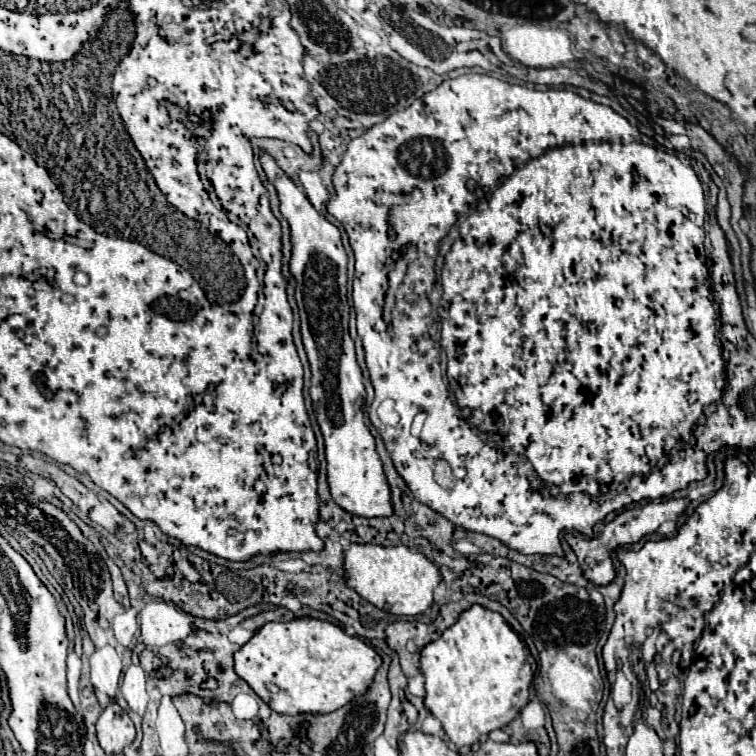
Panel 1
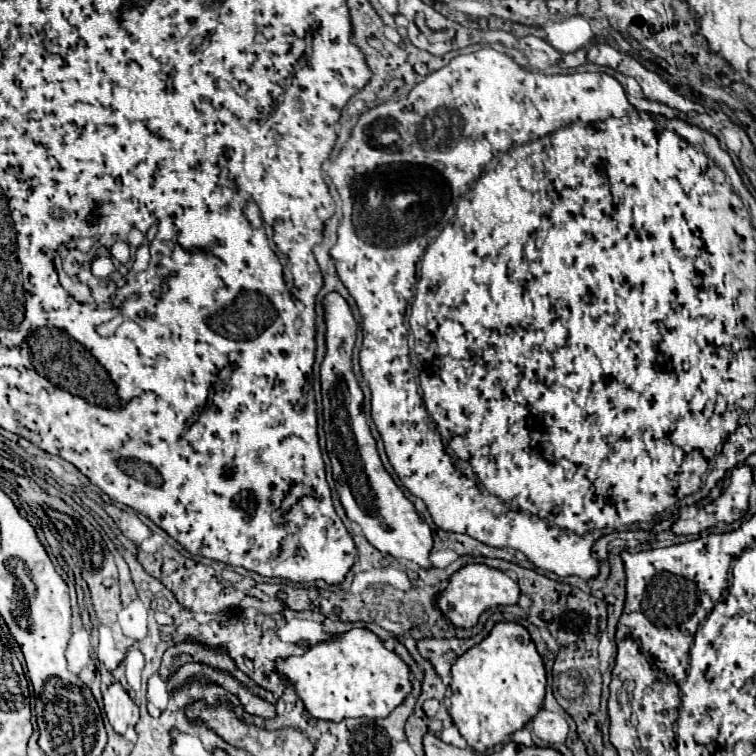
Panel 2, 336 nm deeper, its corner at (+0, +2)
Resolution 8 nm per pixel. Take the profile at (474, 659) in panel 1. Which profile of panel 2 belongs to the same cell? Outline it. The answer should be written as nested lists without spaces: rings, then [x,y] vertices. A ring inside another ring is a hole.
[[[496,622],[490,634],[452,664],[450,716],[474,750],[490,750],[512,732],[524,728],[542,708],[546,670],[528,630],[516,622]]]

